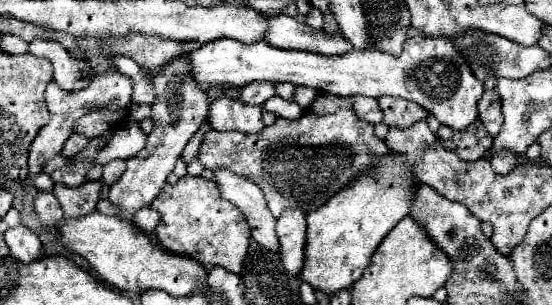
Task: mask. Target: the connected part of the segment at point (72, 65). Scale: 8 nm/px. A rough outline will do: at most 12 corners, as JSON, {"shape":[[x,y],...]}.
{"shape":[[35,40],[29,54],[51,60],[61,90],[83,90],[91,66],[75,60],[57,42]]}

